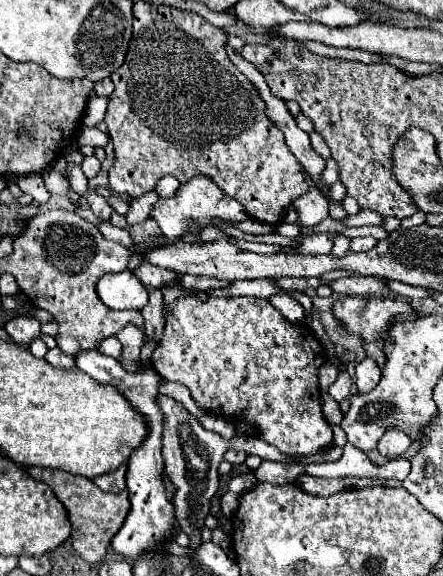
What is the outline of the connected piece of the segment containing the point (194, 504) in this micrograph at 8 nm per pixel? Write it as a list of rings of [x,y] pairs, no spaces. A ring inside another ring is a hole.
[[[157,395],[157,405],[163,413],[163,437],[161,439],[163,439],[165,473],[177,487],[177,493],[173,497],[175,517],[179,521],[181,531],[185,531],[191,537],[191,545],[189,545],[191,549],[195,549],[201,543],[199,531],[205,525],[203,521],[209,513],[209,501],[211,501],[211,497],[215,495],[215,491],[219,487],[217,467],[223,461],[225,451],[243,449],[247,453],[259,455],[261,459],[271,459],[271,461],[281,461],[281,463],[295,463],[295,461],[287,461],[287,457],[283,459],[283,453],[277,451],[277,447],[269,445],[267,441],[263,441],[259,437],[223,439],[215,431],[207,431],[197,419],[193,419],[193,415],[177,399],[171,399],[167,395]]]

